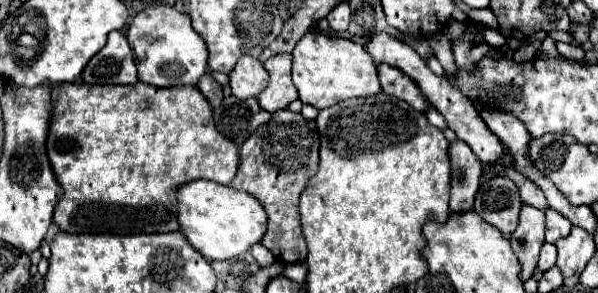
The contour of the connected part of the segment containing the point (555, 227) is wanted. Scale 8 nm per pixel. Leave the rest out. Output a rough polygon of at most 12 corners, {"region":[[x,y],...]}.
{"region":[[545,210],[547,242],[569,236],[571,224],[557,210]]}

